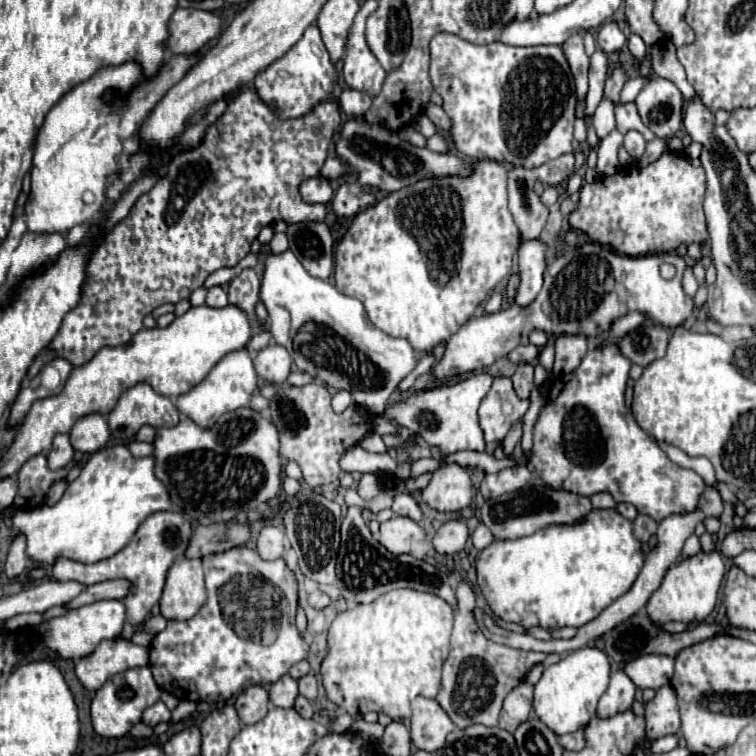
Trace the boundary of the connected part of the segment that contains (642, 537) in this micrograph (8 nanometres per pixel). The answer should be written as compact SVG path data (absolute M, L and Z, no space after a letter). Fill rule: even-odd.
M637 515L633 521L633 533L641 543L647 543L647 535L653 535L655 529L657 529L657 523L647 515Z

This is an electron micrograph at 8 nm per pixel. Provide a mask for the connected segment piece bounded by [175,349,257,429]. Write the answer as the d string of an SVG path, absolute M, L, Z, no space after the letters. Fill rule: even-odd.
M237 349L225 355L197 387L193 387L189 393L179 395L175 405L183 415L193 419L199 427L209 429L225 411L235 411L239 407L245 407L247 405L245 393L255 393L255 391L257 391L257 373L253 367L253 359L245 349Z

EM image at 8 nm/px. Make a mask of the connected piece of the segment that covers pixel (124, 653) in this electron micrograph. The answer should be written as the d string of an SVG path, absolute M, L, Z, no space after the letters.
M117 637L101 641L91 655L79 659L75 665L75 675L85 689L97 691L111 675L145 665L149 665L149 649L133 645L129 639Z

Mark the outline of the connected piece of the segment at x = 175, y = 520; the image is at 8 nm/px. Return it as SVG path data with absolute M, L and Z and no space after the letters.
M157 511L139 525L133 539L113 557L91 563L91 565L77 563L71 559L59 559L53 565L53 577L57 581L79 581L83 585L93 585L93 583L101 583L101 581L109 581L109 579L129 579L129 583L131 583L129 595L125 595L125 599L123 599L123 603L127 607L127 623L141 625L147 619L147 615L151 613L153 605L159 603L163 587L165 587L167 571L171 569L175 559L185 555L191 535L193 535L191 523L187 521L187 517L183 513Z

